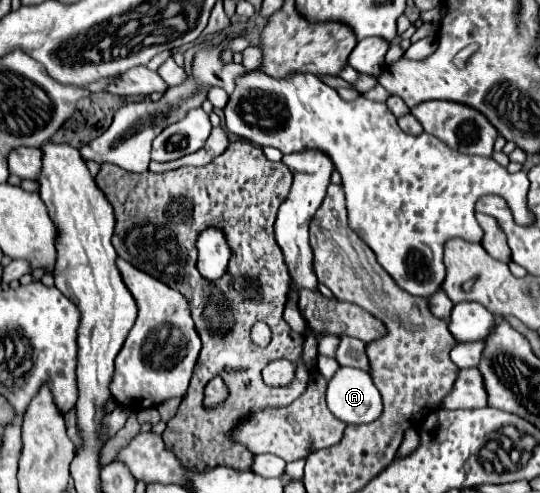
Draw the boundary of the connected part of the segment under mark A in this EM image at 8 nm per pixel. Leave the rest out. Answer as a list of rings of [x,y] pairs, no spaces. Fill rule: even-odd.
[[[338,367],[326,389],[328,409],[344,423],[372,423],[382,413],[382,399],[362,369]]]

